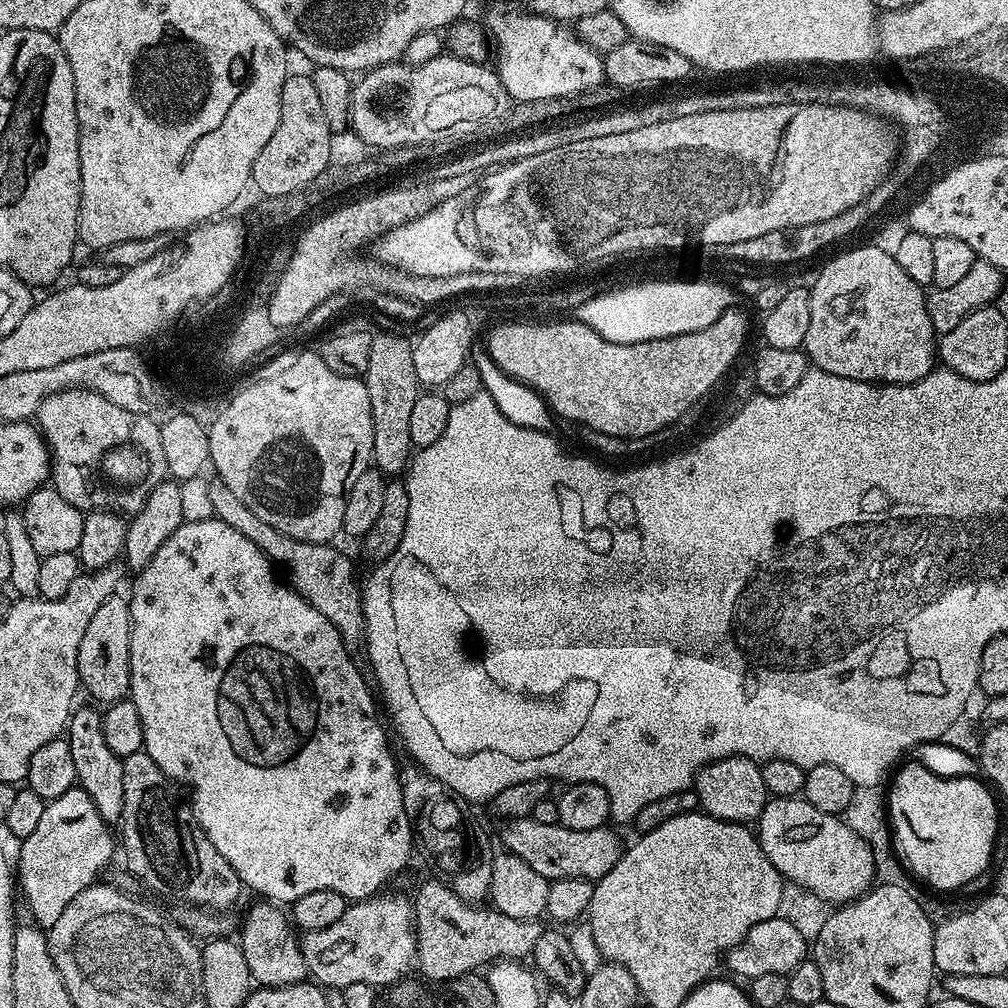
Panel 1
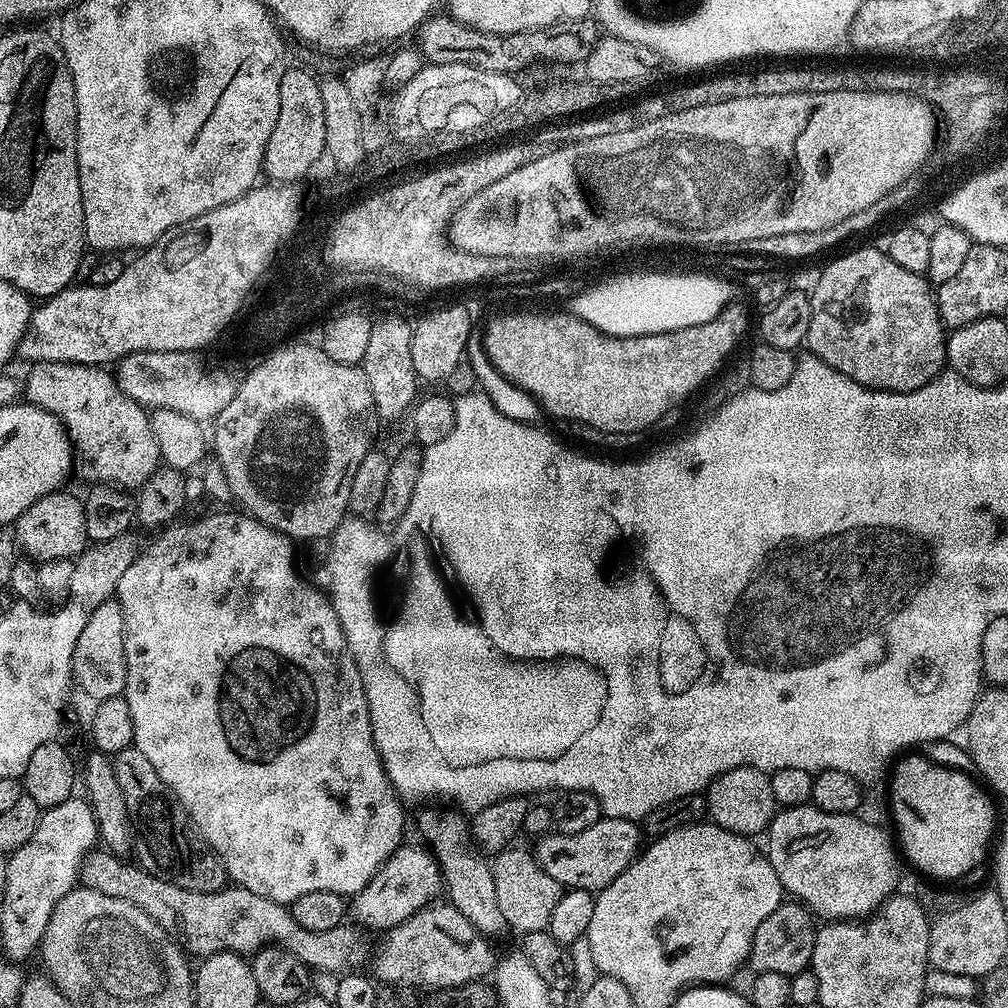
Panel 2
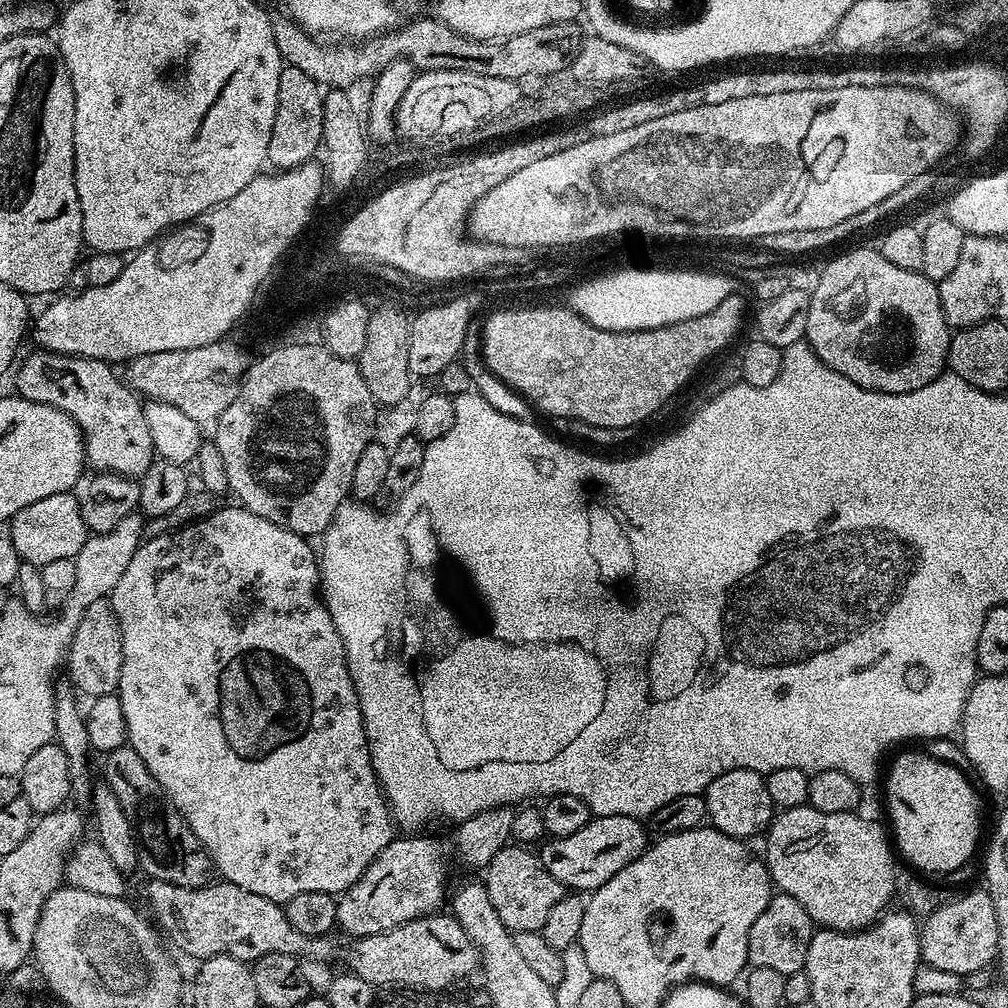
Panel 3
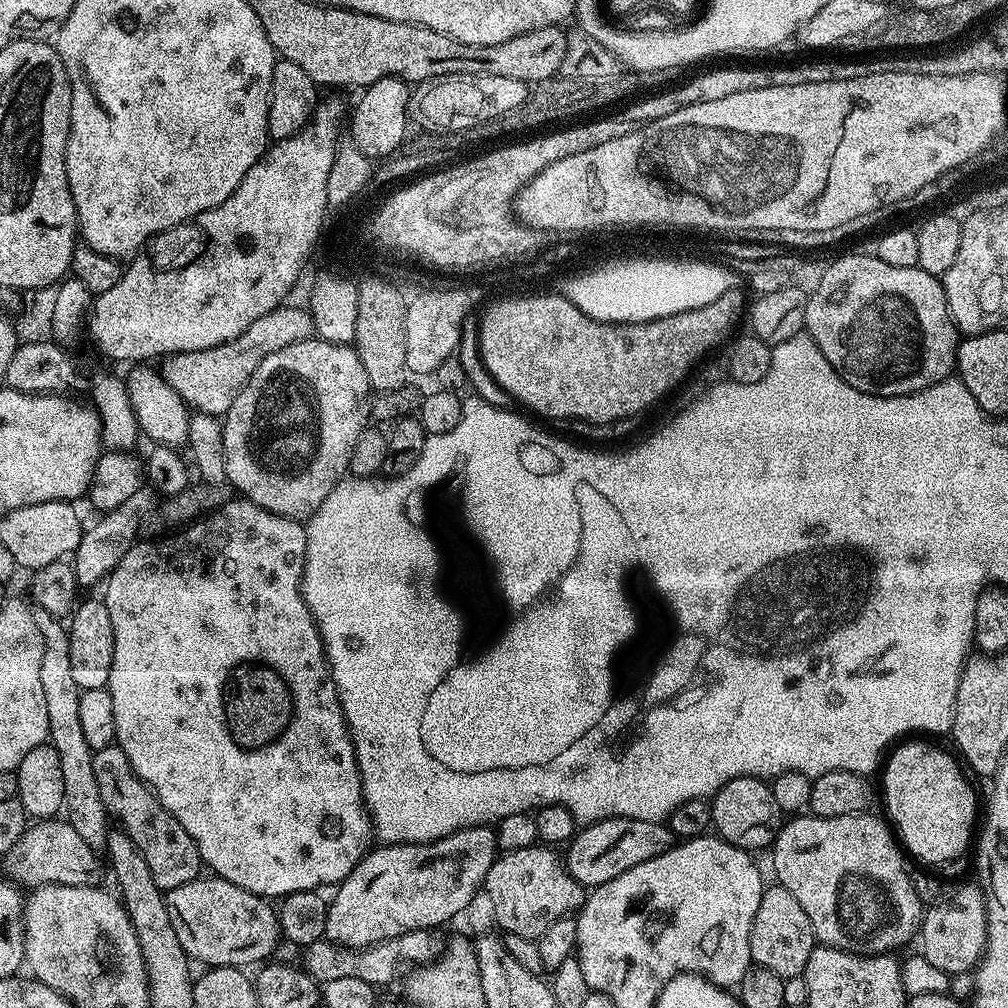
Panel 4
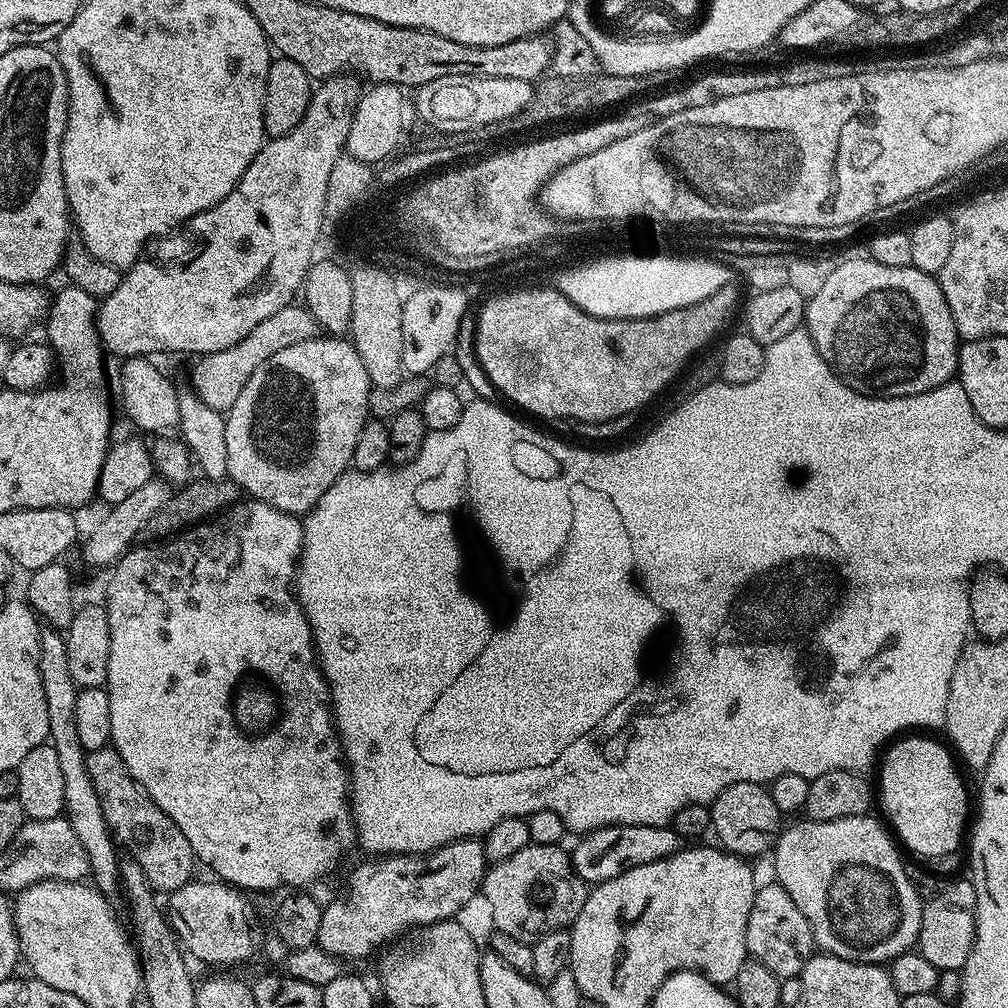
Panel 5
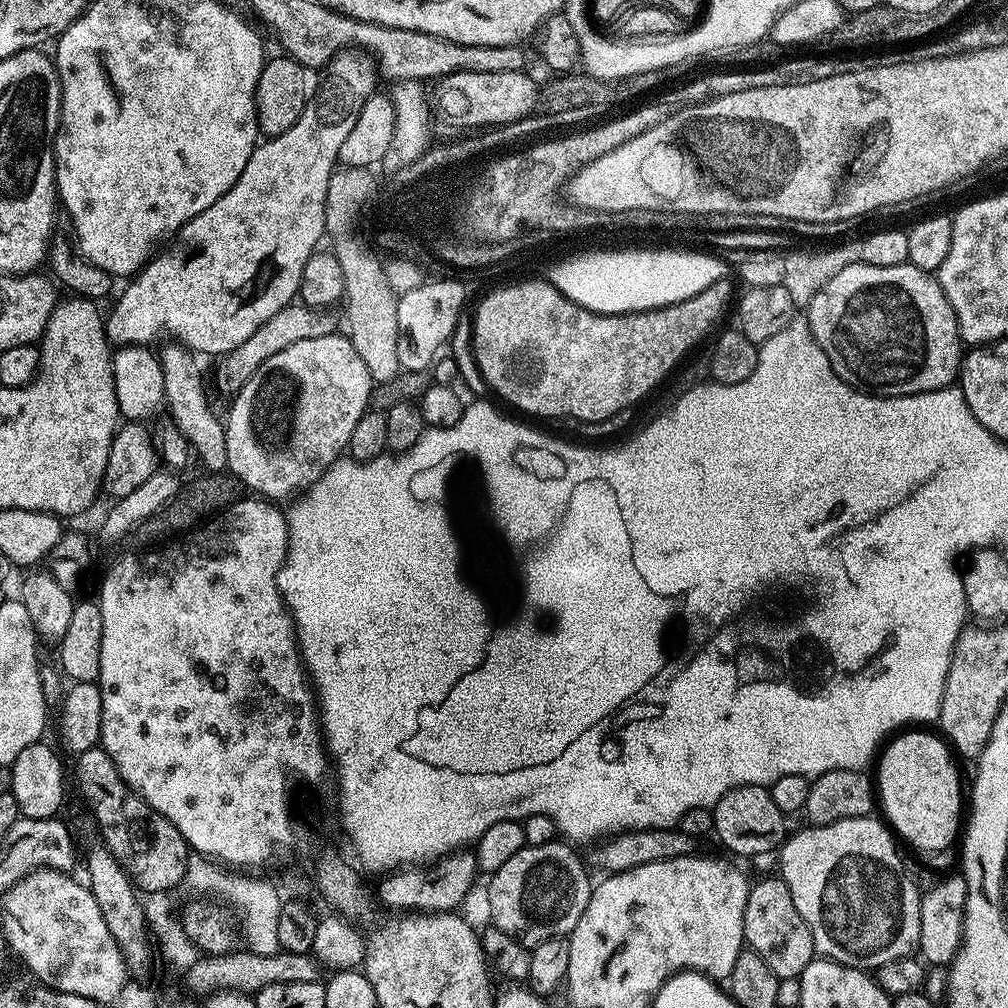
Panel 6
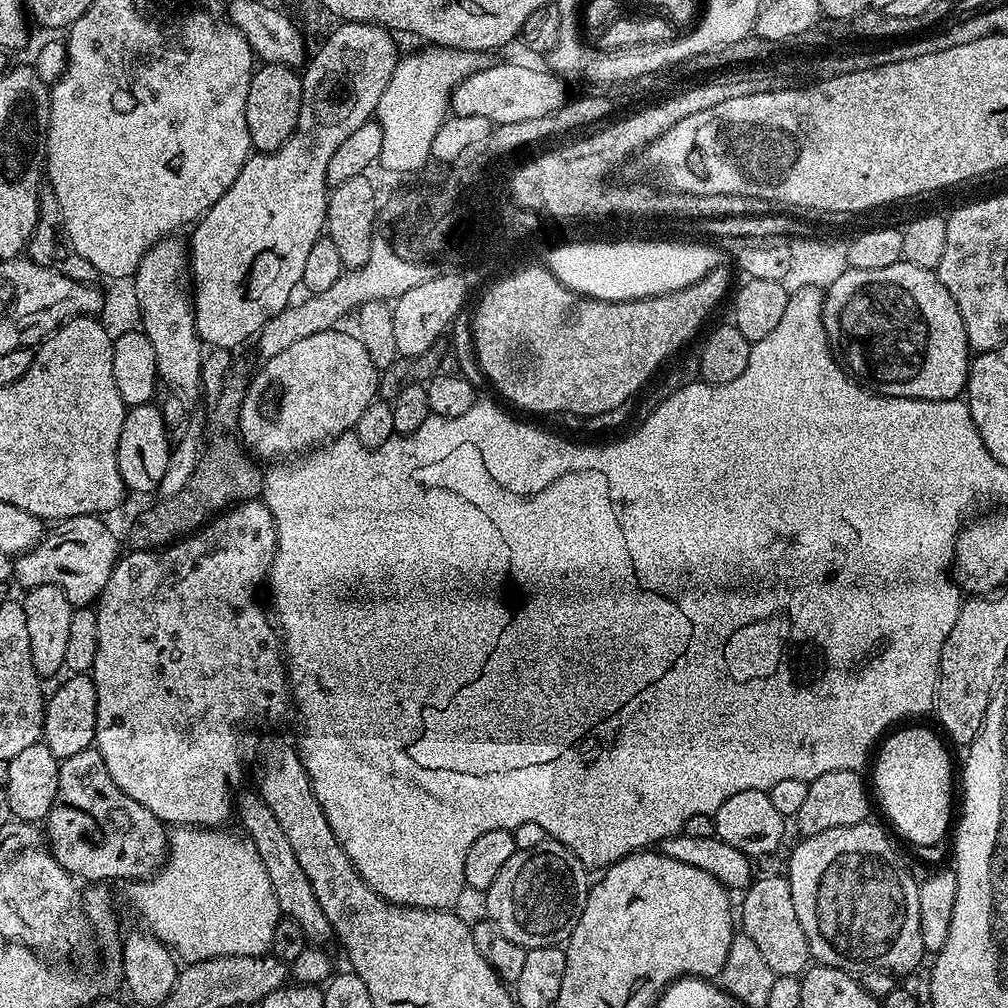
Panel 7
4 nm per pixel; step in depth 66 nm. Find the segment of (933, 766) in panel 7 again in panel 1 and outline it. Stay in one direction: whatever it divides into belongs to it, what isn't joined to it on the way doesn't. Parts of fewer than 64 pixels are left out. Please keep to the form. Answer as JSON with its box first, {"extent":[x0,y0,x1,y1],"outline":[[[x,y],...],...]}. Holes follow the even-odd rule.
{"extent":[887,763,1001,894],"outline":[[[909,763],[895,769],[892,788],[887,789],[891,838],[917,881],[925,880],[927,887],[937,893],[952,894],[955,888],[978,879],[987,870],[1000,832],[1001,805],[983,779],[940,777],[922,764]]]}

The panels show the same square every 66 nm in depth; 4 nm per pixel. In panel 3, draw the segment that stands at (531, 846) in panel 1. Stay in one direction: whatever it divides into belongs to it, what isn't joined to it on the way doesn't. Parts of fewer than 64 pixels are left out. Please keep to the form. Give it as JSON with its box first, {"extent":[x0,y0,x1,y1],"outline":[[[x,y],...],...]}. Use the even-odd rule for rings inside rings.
{"extent":[539,816,650,894],"outline":[[[597,816],[574,834],[549,839],[543,845],[545,848],[539,849],[540,861],[544,869],[565,889],[591,894],[610,882],[618,870],[626,870],[630,862],[634,862],[646,851],[650,843],[650,832],[645,825],[644,829],[640,824],[643,823],[635,816]]]}

